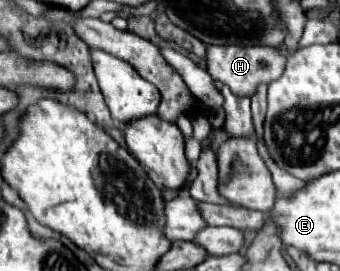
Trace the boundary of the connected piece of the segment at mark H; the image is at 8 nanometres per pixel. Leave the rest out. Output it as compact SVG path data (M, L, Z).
M208 46L206 48L206 70L208 74L230 86L238 96L252 96L260 82L272 82L282 76L286 58L280 50L270 46Z

